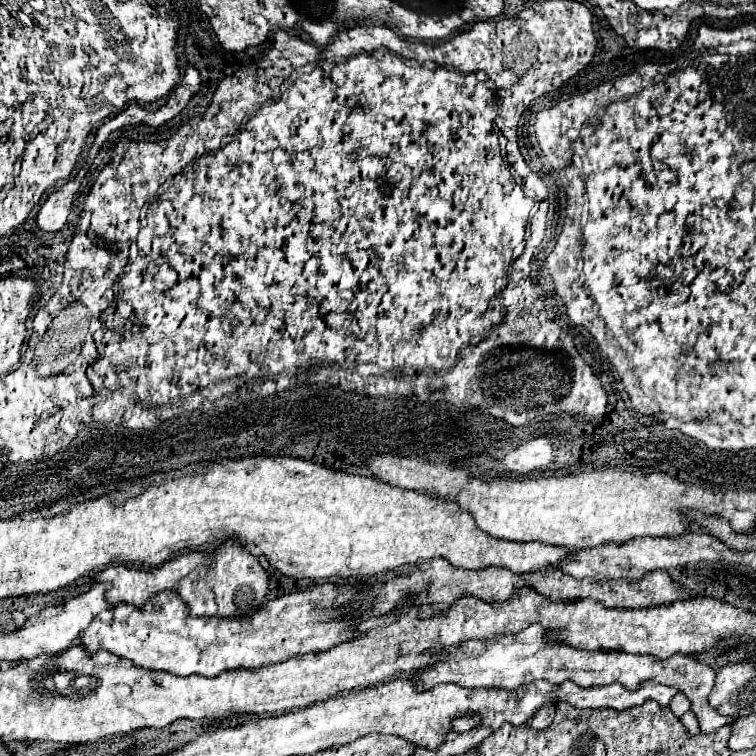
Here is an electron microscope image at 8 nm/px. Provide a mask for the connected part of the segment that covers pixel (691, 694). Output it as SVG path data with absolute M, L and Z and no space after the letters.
M530 625L518 637L506 635L502 641L470 639L458 649L452 649L448 661L415 671L413 679L422 681L428 689L440 683L456 683L460 687L482 687L482 689L484 687L518 689L530 685L536 679L546 679L554 685L560 685L566 679L570 679L580 687L620 683L630 691L638 689L646 681L656 681L678 687L690 699L692 705L690 709L696 713L702 733L710 733L714 729L732 725L736 721L736 717L722 717L720 713L714 713L714 709L710 709L708 695L712 693L716 673L708 665L696 661L692 655L676 653L674 657L662 661L650 655L632 655L622 651L602 653L600 649L598 651L574 649L574 645L562 645L562 641L546 641L546 637L542 637L540 625Z

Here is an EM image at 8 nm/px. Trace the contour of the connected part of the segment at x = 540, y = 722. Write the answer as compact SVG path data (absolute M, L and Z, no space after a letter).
M546 705L544 709L540 709L540 711L534 715L534 719L532 719L528 725L530 725L530 729L544 731L544 729L548 729L548 725L552 723L552 719L554 719L554 705Z

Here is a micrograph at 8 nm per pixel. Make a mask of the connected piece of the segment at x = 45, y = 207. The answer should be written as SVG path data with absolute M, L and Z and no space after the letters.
M80 173L74 175L72 179L66 182L64 187L60 187L58 191L54 191L40 207L38 211L38 217L36 217L36 223L42 231L58 231L62 229L62 225L66 223L68 219L68 213L70 213L70 207L72 207L72 199L74 199L74 193L78 191L80 187Z

